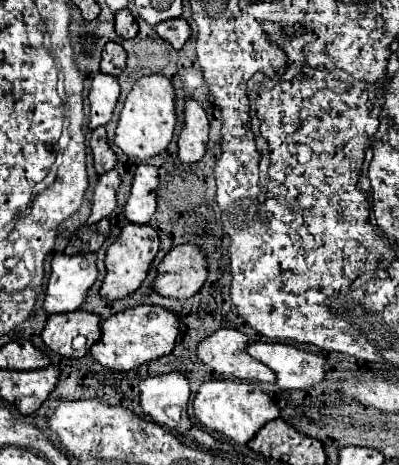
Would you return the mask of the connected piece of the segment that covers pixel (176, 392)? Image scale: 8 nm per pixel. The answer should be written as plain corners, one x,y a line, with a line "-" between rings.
172,371
172,373
164,373
164,375
154,375
154,377
146,377
140,381
140,407
144,411
144,415
148,415
154,423
162,425
164,429
170,429
170,431
178,431
180,435
186,435
194,441
200,443
202,449
224,449
226,445
216,441
212,435
204,433
204,431
198,431
190,419
188,419
188,413
186,413
186,407
188,407
188,399
190,399
190,387
188,387
188,381
182,373
178,371

